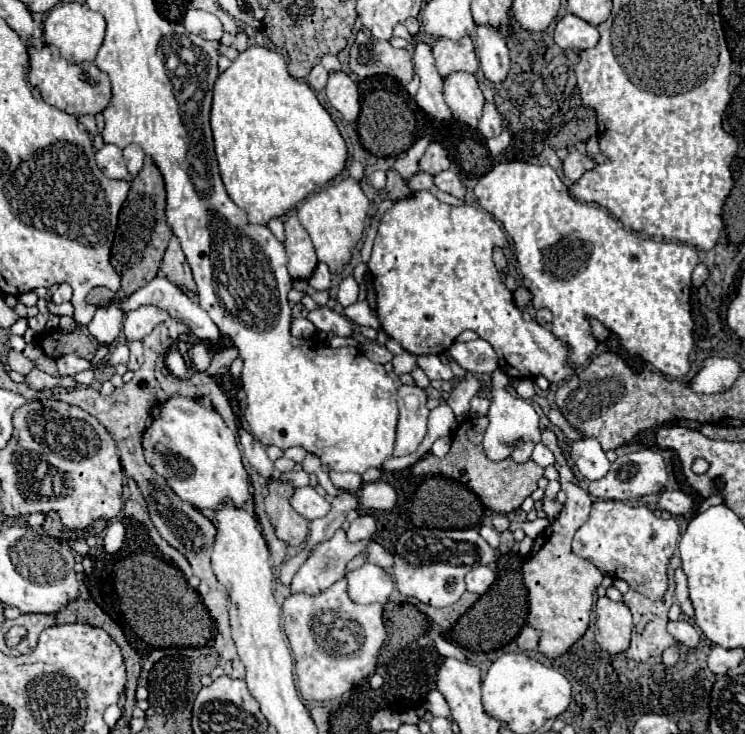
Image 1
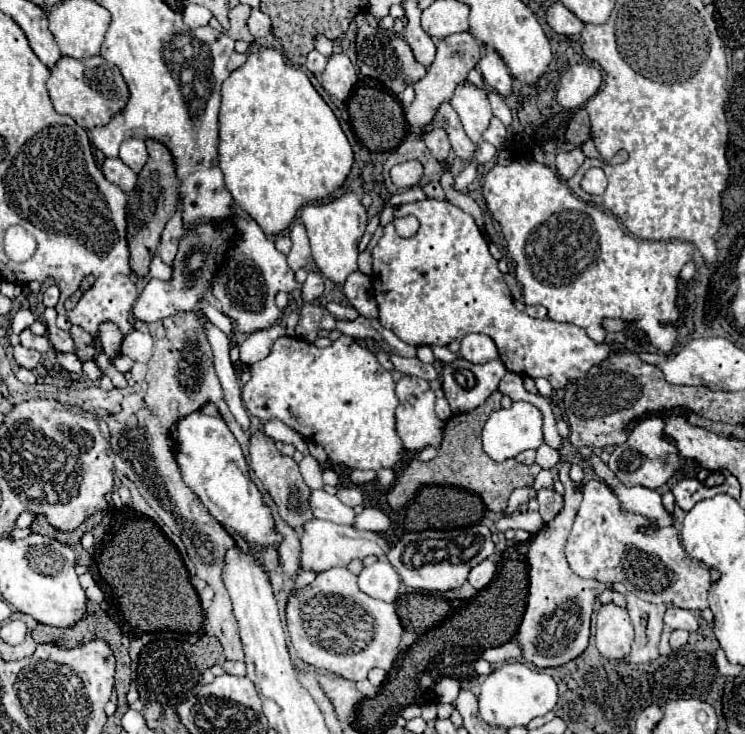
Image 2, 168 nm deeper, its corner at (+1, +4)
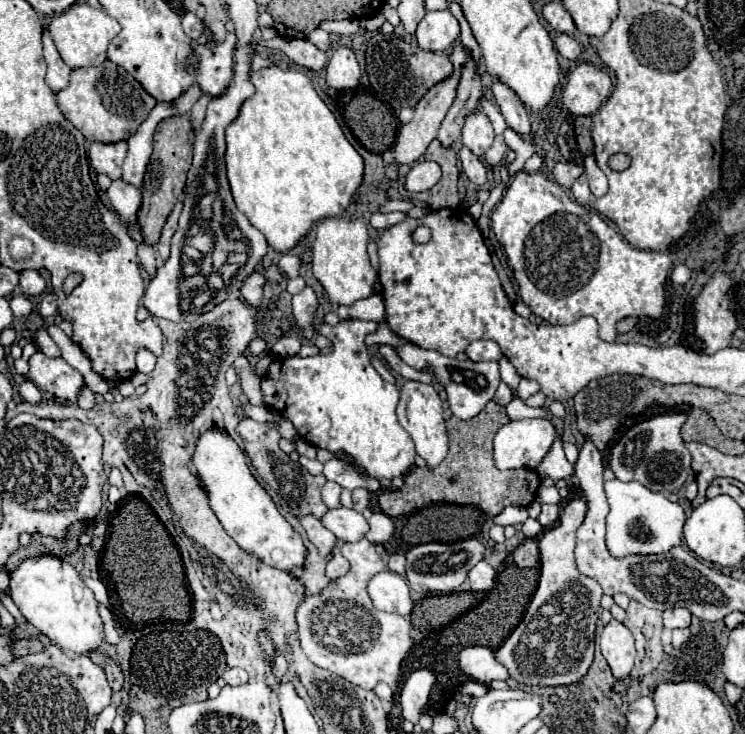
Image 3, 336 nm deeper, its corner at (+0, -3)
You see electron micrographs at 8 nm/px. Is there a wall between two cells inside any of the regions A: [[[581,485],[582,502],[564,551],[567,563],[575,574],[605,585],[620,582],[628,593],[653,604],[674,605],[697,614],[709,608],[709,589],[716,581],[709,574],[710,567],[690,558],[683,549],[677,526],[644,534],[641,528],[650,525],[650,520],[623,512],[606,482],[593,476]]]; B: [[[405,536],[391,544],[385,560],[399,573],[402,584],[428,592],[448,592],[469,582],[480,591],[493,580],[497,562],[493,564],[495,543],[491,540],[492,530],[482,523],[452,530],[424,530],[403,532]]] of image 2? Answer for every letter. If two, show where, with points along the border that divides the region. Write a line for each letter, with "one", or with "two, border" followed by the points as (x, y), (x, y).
A: one
B: two, border (492, 558), (483, 559), (478, 563), (468, 573), (466, 581)

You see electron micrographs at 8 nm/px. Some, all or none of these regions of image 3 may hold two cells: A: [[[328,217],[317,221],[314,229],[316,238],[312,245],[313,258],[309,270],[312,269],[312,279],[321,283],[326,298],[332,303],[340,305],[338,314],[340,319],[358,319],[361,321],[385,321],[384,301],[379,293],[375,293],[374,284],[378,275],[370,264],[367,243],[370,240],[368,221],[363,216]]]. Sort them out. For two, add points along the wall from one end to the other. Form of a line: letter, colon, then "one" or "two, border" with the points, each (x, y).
A: two, border (373, 293), (359, 298), (348, 305), (340, 305)

